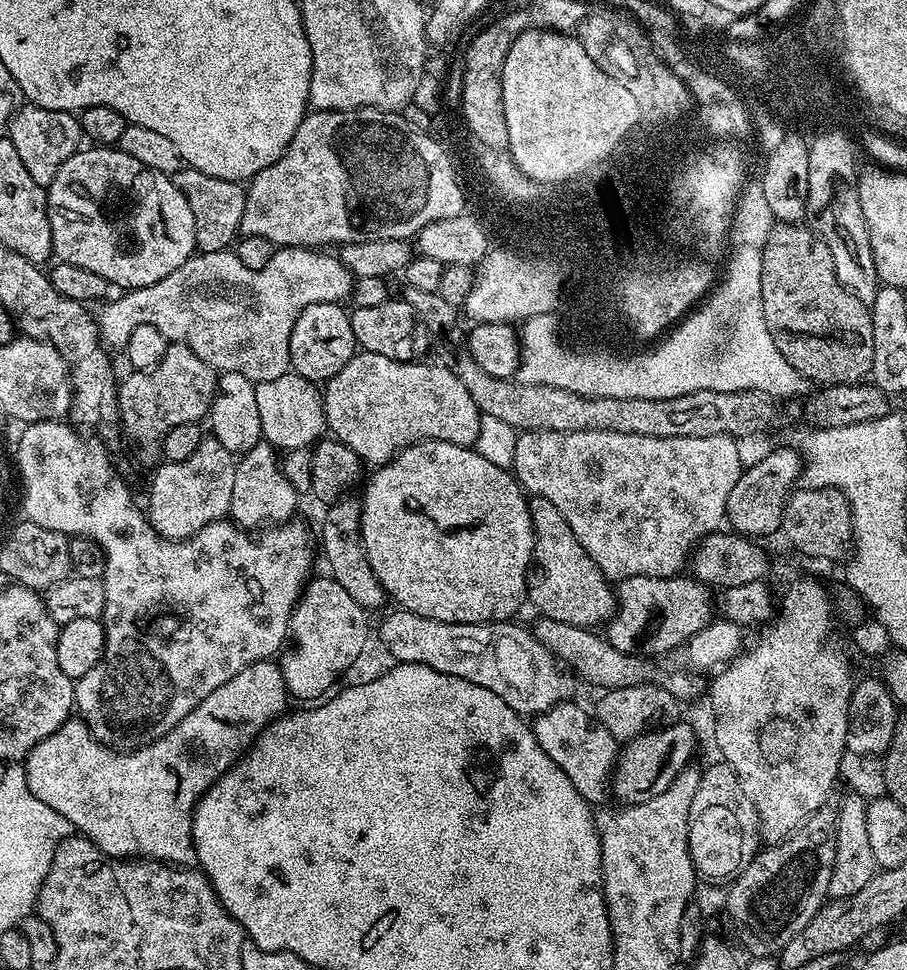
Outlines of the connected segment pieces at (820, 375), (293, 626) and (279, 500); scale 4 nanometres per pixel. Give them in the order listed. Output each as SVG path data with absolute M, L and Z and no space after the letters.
M767 322L771 338L777 343L782 356L798 370L800 376L809 383L816 382L818 386L857 385L870 373L873 364L873 332L860 330L832 330L824 332L808 332L808 330L794 330L788 326L778 326L774 322Z
M331 578L314 580L305 587L296 602L296 607L292 610L292 619L288 622L290 640L291 643L292 640L296 643L296 652L290 653L285 660L279 661L280 673L289 697L296 699L297 696L298 699L304 700L300 702L319 701L329 691L327 688L363 654L364 643L368 640L368 620L364 617L367 616L365 609L360 608L358 602L350 598L350 594L346 594L346 590L337 580Z
M267 442L255 444L248 452L243 453L235 461L232 477L232 497L228 503L230 509L231 523L235 524L241 530L264 530L269 526L279 525L281 522L287 521L288 516L296 508L296 492L292 489L292 484L288 480L284 480L284 476L280 473L280 464L276 461L278 457L277 449L273 448Z

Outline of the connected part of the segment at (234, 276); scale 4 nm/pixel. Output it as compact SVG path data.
M281 247L279 250L273 251L270 262L266 262L266 266L262 266L262 270L255 272L254 270L246 270L246 266L242 266L242 262L238 262L235 251L225 250L223 252L205 252L203 254L193 255L191 260L187 260L182 266L178 266L178 270L174 270L174 274L166 274L166 278L162 278L158 283L152 284L148 288L132 288L125 291L124 296L120 296L117 300L112 300L104 309L101 310L100 316L98 312L98 336L101 341L109 349L120 348L123 349L127 345L128 339L131 338L132 331L138 326L149 324L154 326L161 332L162 336L168 342L177 340L178 343L184 344L188 340L188 344L192 347L191 355L199 361L201 365L207 366L214 370L217 368L220 372L232 372L233 377L243 378L253 382L263 382L266 380L273 380L274 378L284 376L290 368L288 362L288 347L290 346L290 334L294 330L294 322L302 314L302 310L306 310L315 304L335 304L341 298L346 297L353 291L354 276L350 271L349 265L342 264L335 260L332 256L326 256L320 250L313 250L311 247L307 248L286 248Z

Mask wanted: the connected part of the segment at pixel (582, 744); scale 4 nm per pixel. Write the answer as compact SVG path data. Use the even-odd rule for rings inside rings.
M561 702L555 704L549 712L541 712L535 717L531 730L536 735L541 751L564 772L564 780L577 791L580 799L589 805L596 804L610 792L610 777L614 772L614 752L612 756L611 748L613 745L601 742L603 735L599 731L580 732L580 712L568 703Z

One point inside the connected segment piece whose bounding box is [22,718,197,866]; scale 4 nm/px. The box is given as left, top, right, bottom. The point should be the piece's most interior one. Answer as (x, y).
(127, 808)

